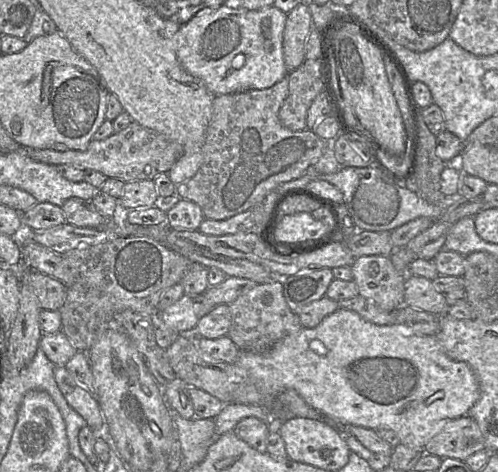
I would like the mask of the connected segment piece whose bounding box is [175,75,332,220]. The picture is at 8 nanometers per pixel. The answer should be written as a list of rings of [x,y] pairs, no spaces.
[[[287,75],[270,88],[215,95],[202,147],[202,165],[192,178],[176,187],[175,198],[190,200],[199,205],[206,219],[224,220],[259,204],[281,184],[304,175],[332,141],[323,140],[312,129],[292,131],[282,125],[278,113],[288,93]]]

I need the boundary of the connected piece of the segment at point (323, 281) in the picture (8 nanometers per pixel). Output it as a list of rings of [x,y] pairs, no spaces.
[[[330,268],[300,270],[295,275],[284,277],[283,295],[289,308],[298,315],[304,306],[326,295],[333,279]]]

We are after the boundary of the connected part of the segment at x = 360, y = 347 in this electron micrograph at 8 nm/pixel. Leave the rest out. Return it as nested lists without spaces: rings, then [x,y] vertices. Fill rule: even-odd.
[[[339,308],[335,312],[324,317],[316,327],[302,327],[296,333],[292,333],[278,340],[270,350],[264,353],[240,351],[235,363],[246,371],[248,379],[241,383],[233,383],[234,403],[260,405],[270,411],[270,406],[275,406],[275,402],[273,404],[273,400],[278,394],[287,389],[293,389],[309,406],[320,412],[325,417],[325,421],[327,423],[333,425],[335,428],[343,425],[355,425],[374,430],[378,428],[390,429],[397,434],[400,444],[404,444],[418,450],[423,450],[428,441],[435,436],[448,421],[467,415],[480,396],[480,389],[474,371],[467,363],[452,360],[445,353],[443,347],[435,336],[416,333],[410,328],[397,323],[377,325],[365,320],[357,312],[344,308]],[[313,340],[319,340],[322,342],[326,348],[325,354],[318,354],[311,348],[310,344]]]

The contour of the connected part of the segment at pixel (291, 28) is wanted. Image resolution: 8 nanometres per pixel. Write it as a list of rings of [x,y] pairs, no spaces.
[[[302,2],[287,13],[283,32],[283,57],[288,70],[294,71],[306,60],[305,43],[311,30],[311,12]]]

